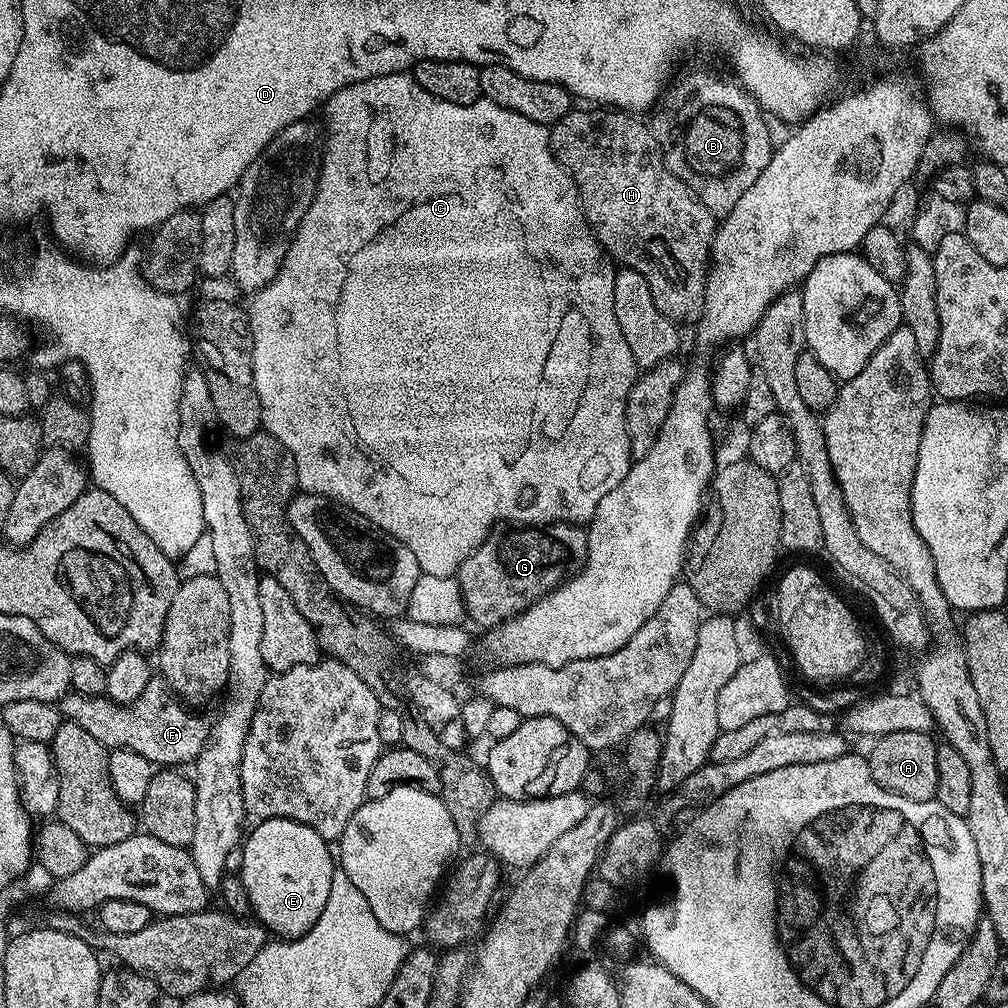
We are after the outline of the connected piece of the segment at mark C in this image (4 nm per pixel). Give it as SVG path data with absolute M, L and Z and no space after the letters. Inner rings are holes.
M395 72L354 82L335 92L326 102L327 108L328 132L326 128L316 196L298 226L296 236L284 259L284 265L280 267L280 273L251 297L252 309L249 307L246 312L248 327L252 333L252 369L260 372L256 393L260 399L262 428L274 438L278 438L278 442L282 442L286 450L290 450L296 463L297 485L315 496L327 496L329 500L343 504L345 508L353 508L361 520L367 520L369 524L381 528L386 534L398 538L398 542L402 542L402 546L406 546L406 550L410 550L410 554L418 558L421 573L426 576L456 576L462 562L470 558L473 547L501 522L511 522L516 526L543 526L557 522L583 525L591 520L598 510L598 502L602 502L602 498L606 498L606 494L610 494L610 490L614 490L614 486L618 486L618 482L626 478L634 460L624 423L626 402L630 390L636 384L638 369L634 354L630 354L626 338L622 338L618 318L614 318L614 278L617 269L592 232L591 224L584 217L584 207L580 205L580 192L572 181L572 175L556 161L549 129L530 118L522 118L522 114L514 114L514 110L506 110L483 98L475 100L473 104L455 104L434 98L434 94L422 90L422 86L418 86L415 78L408 72ZM336 288L348 288L344 292L344 304L341 298L336 296Z

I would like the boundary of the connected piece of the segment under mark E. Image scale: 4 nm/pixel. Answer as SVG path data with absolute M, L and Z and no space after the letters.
M274 818L262 820L255 825L257 828L247 833L242 847L242 866L239 877L246 886L246 894L250 894L252 912L255 919L268 929L269 933L280 938L295 938L305 936L312 929L314 922L326 910L326 898L330 898L330 882L334 878L334 870L338 867L334 852L330 849L329 841L322 837L310 826L293 820Z

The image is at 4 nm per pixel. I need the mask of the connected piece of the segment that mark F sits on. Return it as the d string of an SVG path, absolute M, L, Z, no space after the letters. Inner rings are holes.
M162 678L146 682L146 690L133 704L115 704L107 696L82 696L69 691L58 701L61 717L82 726L106 750L128 748L142 755L153 766L191 765L202 754L208 741L210 720L199 716L169 688Z

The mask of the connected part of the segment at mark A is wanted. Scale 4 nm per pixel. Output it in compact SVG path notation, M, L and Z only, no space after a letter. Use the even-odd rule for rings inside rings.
M898 730L894 734L886 734L879 737L875 741L876 744L872 748L872 753L867 753L866 759L868 762L868 772L874 778L874 782L878 782L883 786L887 792L893 792L896 796L905 796L907 800L913 800L914 802L922 802L923 800L932 802L936 798L936 787L938 786L938 754L936 753L938 744L937 741L932 741L933 737L927 732L915 732L914 730Z

